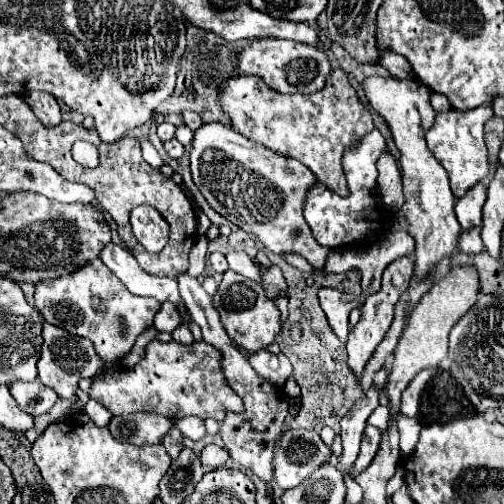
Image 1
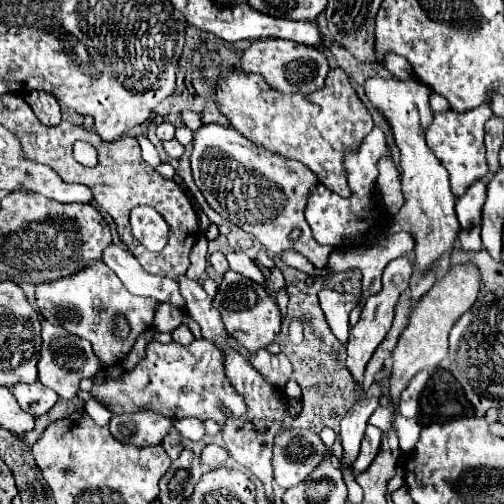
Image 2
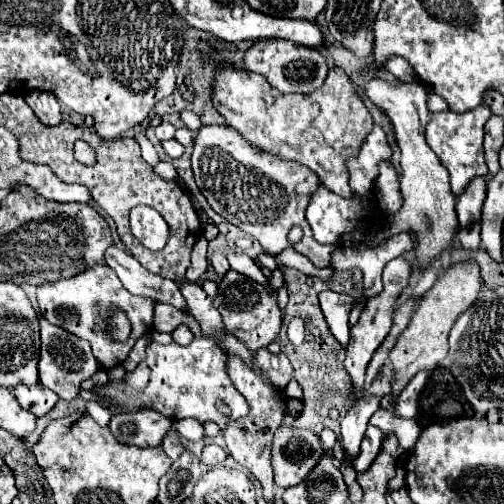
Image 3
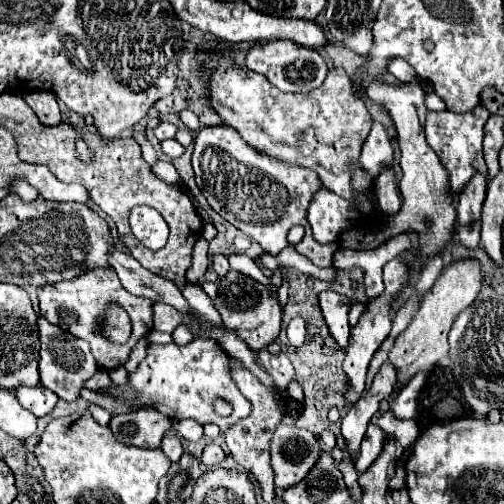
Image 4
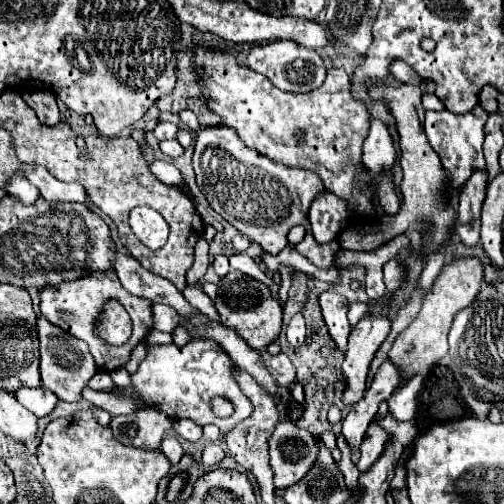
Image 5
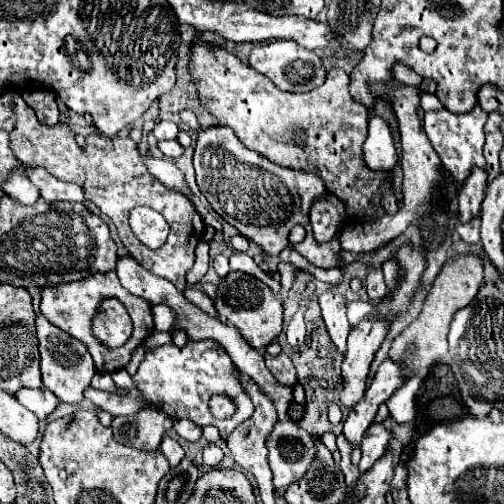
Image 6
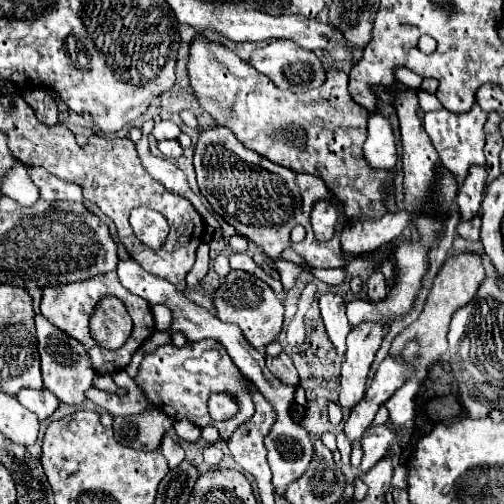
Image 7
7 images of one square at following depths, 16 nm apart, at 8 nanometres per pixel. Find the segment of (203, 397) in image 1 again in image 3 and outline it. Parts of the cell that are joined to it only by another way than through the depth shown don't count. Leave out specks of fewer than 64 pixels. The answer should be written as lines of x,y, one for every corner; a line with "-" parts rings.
204,336
194,338
188,346
172,344
156,344
150,342
146,348
146,358
138,364
134,372
126,374
124,384
110,382
104,388
96,388
94,392
100,396
106,396
114,402
120,402
128,408
128,412
140,410
140,408
152,408
170,420
180,418
194,418
202,424
216,422
220,430
224,424
228,424
228,418
222,414
216,414
214,402
224,400
232,408
232,420
240,420
240,416
248,414
248,402
240,392
236,392
236,386
232,386
232,380
228,380
228,356
226,352
214,342

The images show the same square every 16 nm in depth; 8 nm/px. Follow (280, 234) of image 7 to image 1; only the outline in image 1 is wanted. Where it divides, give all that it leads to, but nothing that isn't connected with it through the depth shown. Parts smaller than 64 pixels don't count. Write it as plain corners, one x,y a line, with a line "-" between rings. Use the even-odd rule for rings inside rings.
202,124
194,132
192,140
192,152
190,152
190,166
192,166
192,178
202,196
208,200
208,204
226,220
242,228
244,232
258,238
270,252
284,254
284,252
296,252
304,256
316,270
324,268
324,260
328,256
328,250
332,248
320,248
316,244
306,220
304,220
304,196
308,194
308,188
316,184
316,176
312,170
308,170
304,164
284,158
278,152
272,152
242,134
238,134
234,128
224,124
-
300,230
298,238
292,238
292,232

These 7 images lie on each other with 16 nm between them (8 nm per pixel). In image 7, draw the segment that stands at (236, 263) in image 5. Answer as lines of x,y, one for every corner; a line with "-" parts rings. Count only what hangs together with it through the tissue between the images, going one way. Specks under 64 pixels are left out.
240,252
240,254
232,254
230,256
230,266
236,270
246,270
246,272
250,272
250,274
256,274
256,276
260,276
262,280
268,280
270,276
248,256
248,254
244,254
244,252

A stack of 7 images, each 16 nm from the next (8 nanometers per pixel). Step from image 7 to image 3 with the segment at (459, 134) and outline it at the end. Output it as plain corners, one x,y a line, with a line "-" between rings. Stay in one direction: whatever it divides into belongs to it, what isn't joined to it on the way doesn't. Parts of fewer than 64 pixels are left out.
486,106
474,108
464,114
456,112
432,112
430,120
426,124
426,142
428,146
438,154
440,162
444,168
450,172
450,184
452,192
458,196
464,192
468,182
474,176
486,176
488,168
484,162
484,148
482,148
482,138
484,138
484,124
490,118
490,110

